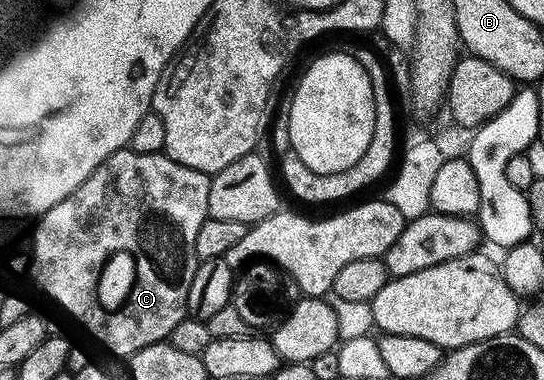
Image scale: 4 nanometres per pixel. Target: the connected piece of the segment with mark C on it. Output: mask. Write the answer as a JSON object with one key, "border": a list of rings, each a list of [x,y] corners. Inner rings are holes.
{"border":[[[126,146],[108,156],[75,191],[63,198],[63,202],[44,212],[36,221],[37,229],[33,232],[33,240],[31,239],[31,277],[33,276],[38,294],[45,299],[45,312],[49,315],[50,322],[62,324],[69,332],[82,332],[87,339],[102,344],[107,351],[125,356],[124,358],[131,358],[136,352],[152,344],[168,341],[171,330],[175,330],[175,326],[179,326],[179,322],[187,315],[191,282],[199,263],[195,254],[195,237],[199,235],[199,226],[203,226],[209,216],[209,181],[210,177],[206,173],[191,170],[191,166],[179,166],[179,162],[175,162],[164,152],[139,154]]]}

